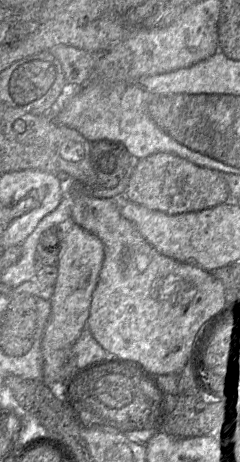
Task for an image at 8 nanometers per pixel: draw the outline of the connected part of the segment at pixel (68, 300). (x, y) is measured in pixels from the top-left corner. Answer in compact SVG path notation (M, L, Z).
M72 219L57 226L60 231L60 251L57 278L50 298L51 313L45 326L41 350L43 357L42 381L56 387L70 367L71 348L85 328L92 293L98 283L104 256L102 242L95 235L75 224Z

